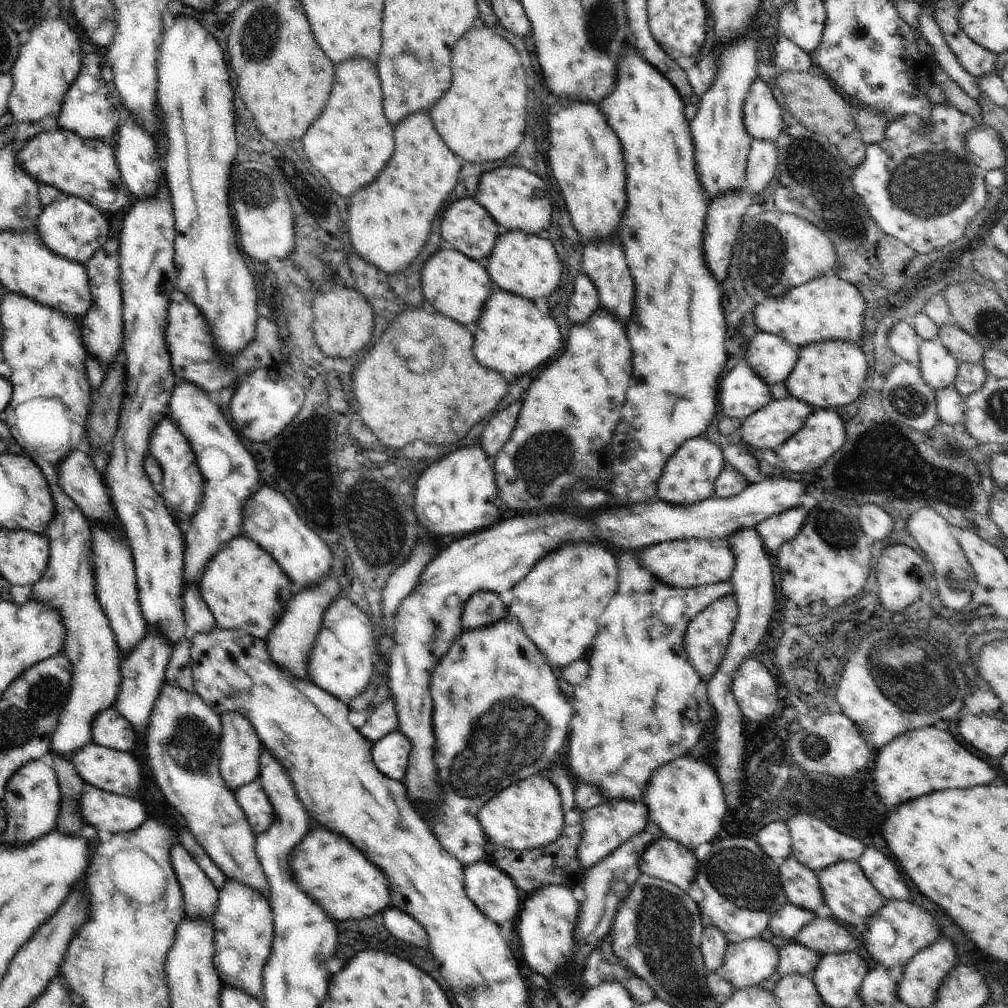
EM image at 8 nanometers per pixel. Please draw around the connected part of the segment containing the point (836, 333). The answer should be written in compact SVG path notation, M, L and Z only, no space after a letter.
M833 271L791 288L782 296L765 298L754 306L754 324L758 330L778 335L795 348L825 340L856 343L864 332L864 310L866 300L858 287L838 278Z

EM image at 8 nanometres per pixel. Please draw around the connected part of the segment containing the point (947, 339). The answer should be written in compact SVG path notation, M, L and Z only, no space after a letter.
M956 322L942 324L938 328L937 339L950 351L957 362L976 363L982 365L982 356L987 351L976 342L965 330L962 330Z

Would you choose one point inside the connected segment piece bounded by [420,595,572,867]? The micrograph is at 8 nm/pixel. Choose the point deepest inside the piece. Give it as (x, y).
(493, 681)

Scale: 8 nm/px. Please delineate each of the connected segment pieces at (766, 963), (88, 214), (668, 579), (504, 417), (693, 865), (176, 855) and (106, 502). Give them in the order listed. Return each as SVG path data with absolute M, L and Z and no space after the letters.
M750 938L736 944L728 943L724 966L718 974L736 990L758 987L777 970L779 950L770 941Z
M61 193L50 206L43 207L36 230L52 254L85 265L106 244L110 224L108 215L103 214L96 206L77 196Z
M726 539L706 540L677 540L668 541L646 548L644 560L648 562L648 568L654 576L658 576L666 586L670 588L698 588L720 582L728 582L732 578L736 556L726 544Z
M520 398L518 402L504 408L499 411L486 426L484 430L484 436L482 436L482 448L484 452L490 456L492 461L498 456L498 452L502 450L502 446L512 436L512 430L516 426L518 420L518 414L521 409L523 398Z
M664 835L644 850L640 870L687 892L698 874L698 863L694 851Z
M180 843L172 846L170 858L184 894L185 917L212 920L217 911L219 890Z
M78 449L76 452L70 452L60 462L58 484L64 494L68 494L84 512L86 518L110 518L110 522L116 518L106 488L100 482L100 472L86 453Z

